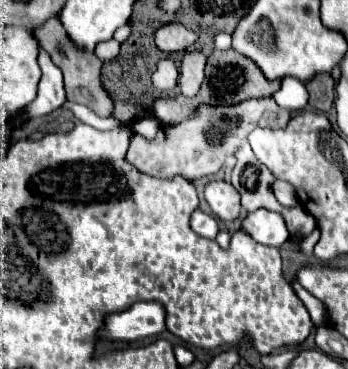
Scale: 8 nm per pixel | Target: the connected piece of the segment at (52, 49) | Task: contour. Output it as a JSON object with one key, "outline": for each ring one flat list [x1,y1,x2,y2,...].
{"outline":[[55,16,53,20,47,20,41,28,37,28,35,32,39,44,43,46,45,52,49,52,51,60,55,62,55,66,61,68,63,78,65,78,65,92,67,92,67,100,75,102,75,104,83,104,87,108,91,108,95,114,109,118,113,114,113,100,107,94,107,90,101,84,101,60,95,56,95,52,81,52,81,48,77,48,69,36,65,36,65,28,59,20,59,16]]}

